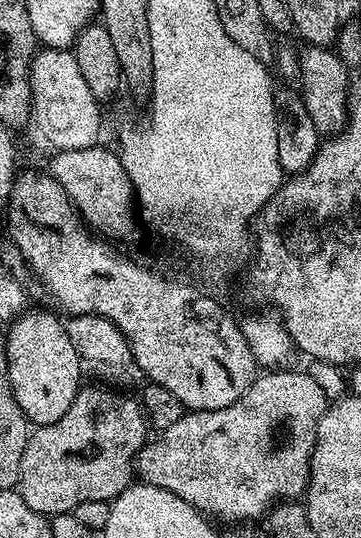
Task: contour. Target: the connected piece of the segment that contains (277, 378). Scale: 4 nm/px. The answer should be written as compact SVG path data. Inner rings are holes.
M262 371L259 372L258 378L252 383L252 387L248 387L248 391L236 403L232 403L232 407L224 407L216 411L193 411L183 412L180 419L176 419L176 423L172 423L172 427L161 430L157 434L158 438L149 440L138 453L136 462L136 473L145 484L152 487L164 487L164 491L172 491L172 495L180 495L180 499L184 499L184 503L188 503L199 513L203 515L211 515L215 513L218 517L227 517L230 521L258 521L267 516L270 510L279 503L290 503L295 499L301 498L306 492L306 486L310 484L310 460L312 459L312 451L316 443L316 435L318 434L318 424L320 419L326 414L328 408L328 400L324 391L320 389L319 384L311 379L306 371L300 373L282 373L286 371Z

